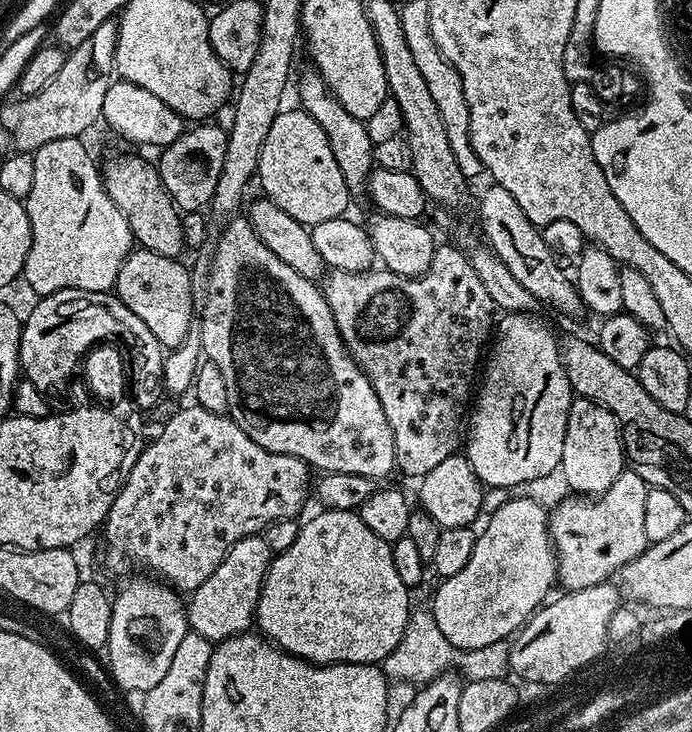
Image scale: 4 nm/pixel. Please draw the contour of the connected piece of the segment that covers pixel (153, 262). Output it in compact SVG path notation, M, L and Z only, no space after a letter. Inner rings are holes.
M137 247L122 262L122 270L118 270L114 289L115 295L120 297L123 304L134 310L142 322L146 322L150 334L158 338L165 350L177 348L194 328L192 278L189 269L183 268L180 262L171 256L154 254Z

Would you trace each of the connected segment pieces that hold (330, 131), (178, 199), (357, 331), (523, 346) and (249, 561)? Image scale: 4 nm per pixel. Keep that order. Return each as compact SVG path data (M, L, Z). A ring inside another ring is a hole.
M309 70L309 72L301 74L300 85L297 86L296 92L300 95L299 107L308 112L310 118L314 118L314 122L318 122L318 126L322 126L322 130L330 142L330 150L334 150L338 170L342 170L349 193L363 193L368 183L368 175L371 174L374 167L374 161L372 161L374 145L368 133L367 123L354 118L354 114L346 114L342 104L329 90L326 81L315 70Z
M200 122L185 127L184 133L159 153L160 181L181 213L207 209L214 198L218 178L222 174L222 162L226 162L228 134L223 127L212 123L216 122Z
M437 243L434 250L434 258L430 262L430 266L420 276L399 276L387 270L369 270L366 272L338 272L329 271L322 280L322 293L330 310L334 314L334 322L338 326L340 336L344 340L344 347L348 349L348 353L352 356L352 361L360 367L366 374L366 378L370 378L370 382L374 386L374 394L378 394L378 402L382 402L382 410L386 414L386 422L390 422L390 430L394 434L394 458L396 459L396 468L404 471L408 476L416 476L415 478L423 478L426 474L430 474L430 470L434 470L436 466L441 465L446 458L458 452L462 444L462 433L466 428L466 413L470 408L470 401L474 396L474 384L472 388L472 379L477 379L476 367L478 369L482 364L482 357L486 352L486 345L489 343L490 337L494 332L494 305L486 289L482 286L482 281L478 278L478 274L474 272L474 267L468 260L463 247L455 248L452 244Z
M507 313L497 321L464 440L464 455L485 486L510 488L559 469L566 422L574 399L559 339L533 313Z
M263 535L247 536L234 542L230 546L226 558L222 558L222 562L218 562L218 570L214 570L214 574L210 574L210 578L206 578L206 582L202 582L202 586L198 586L198 590L191 593L186 604L189 629L211 642L230 640L234 636L247 633L253 627L256 603L264 581L268 579L268 568L272 564L273 555L272 547L268 545L268 541Z

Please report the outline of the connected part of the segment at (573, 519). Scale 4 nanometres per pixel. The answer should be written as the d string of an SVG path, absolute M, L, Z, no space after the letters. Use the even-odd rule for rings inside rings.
M626 470L599 496L568 494L548 513L548 536L556 549L558 584L577 592L611 581L631 560L644 553L649 542L644 525L649 487L637 472ZM612 576L612 577L611 577Z

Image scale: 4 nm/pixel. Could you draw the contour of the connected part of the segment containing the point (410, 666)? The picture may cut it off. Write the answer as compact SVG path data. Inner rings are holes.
M431 611L412 612L408 625L402 634L402 642L382 661L385 676L389 681L413 680L416 686L423 686L429 680L438 679L444 673L455 670L465 681L470 680L503 680L509 675L509 645L499 640L490 646L481 648L455 648L448 640L447 632L441 630Z

